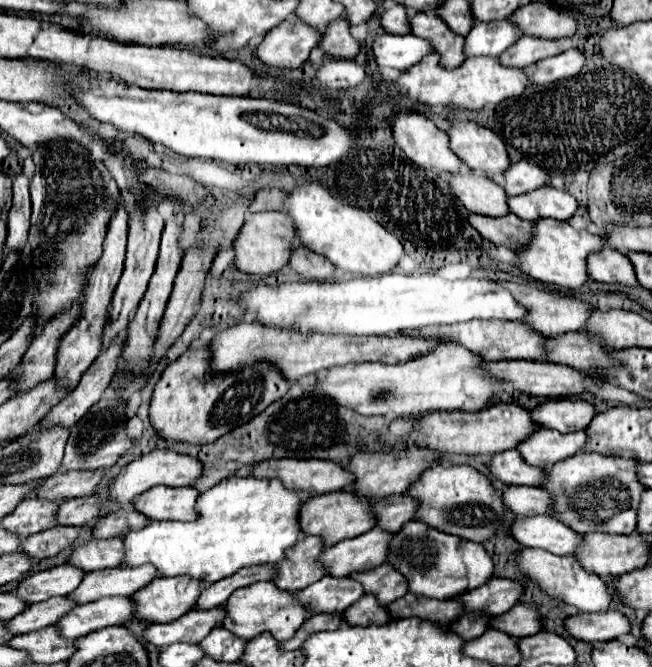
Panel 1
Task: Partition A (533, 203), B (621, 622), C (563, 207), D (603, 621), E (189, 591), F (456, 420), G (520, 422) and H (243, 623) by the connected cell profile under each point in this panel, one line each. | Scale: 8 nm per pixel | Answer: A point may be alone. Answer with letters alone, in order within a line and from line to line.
A C
B D
E
F G
H

